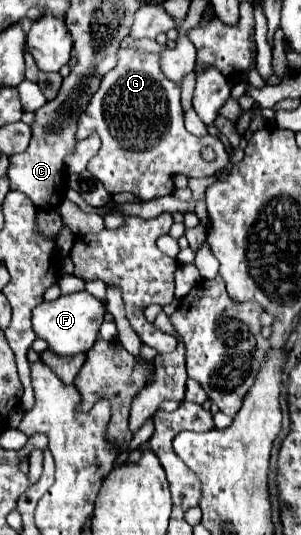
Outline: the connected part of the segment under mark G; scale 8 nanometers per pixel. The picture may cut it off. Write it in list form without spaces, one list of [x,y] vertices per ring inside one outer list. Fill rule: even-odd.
[[[120,50],[118,52],[118,66],[102,78],[102,86],[90,98],[90,104],[84,112],[84,116],[78,122],[78,132],[76,138],[84,140],[92,132],[100,136],[100,150],[98,154],[88,162],[88,172],[96,176],[110,194],[118,192],[132,192],[134,196],[142,200],[152,200],[160,196],[172,194],[172,176],[174,174],[184,174],[188,178],[206,178],[212,176],[216,170],[226,168],[230,162],[228,152],[224,150],[224,144],[214,138],[214,136],[204,136],[196,138],[184,128],[184,112],[180,106],[180,86],[176,86],[172,80],[168,80],[158,64],[158,54],[148,54],[142,50]],[[210,146],[216,154],[212,162],[206,162],[202,158],[202,148]]]

